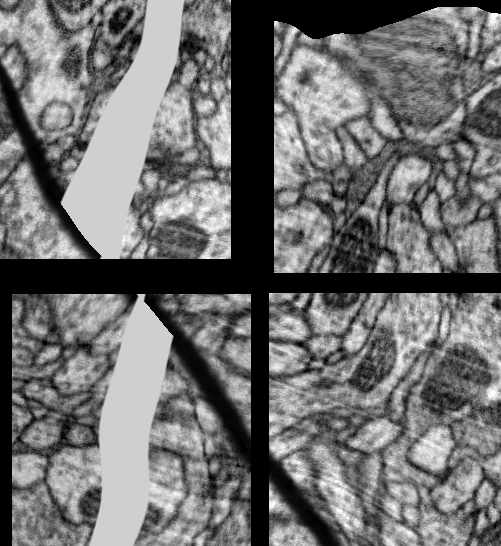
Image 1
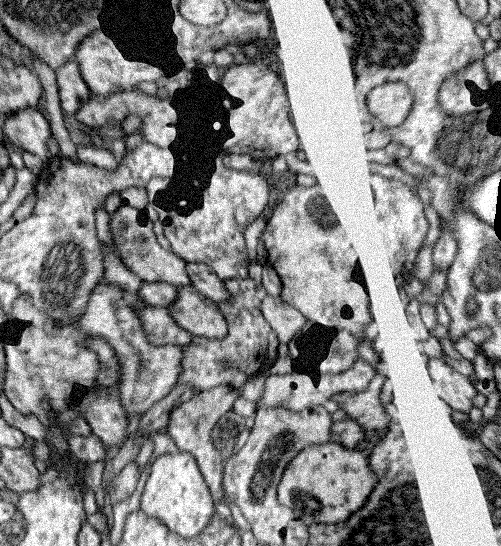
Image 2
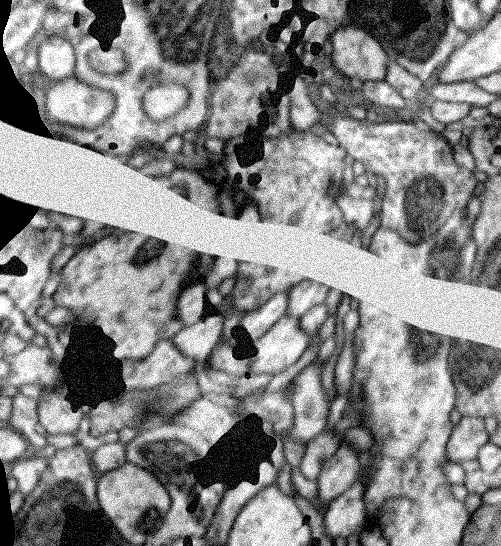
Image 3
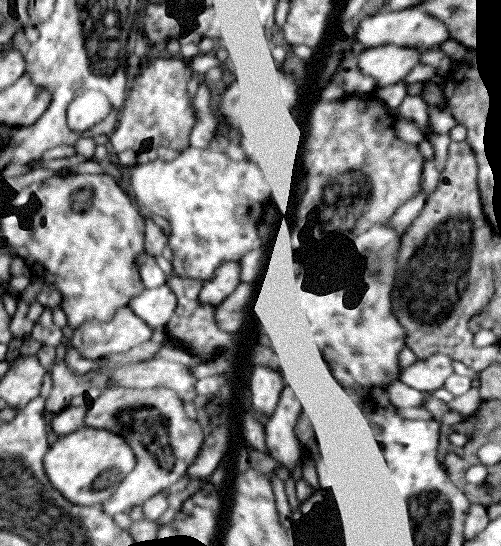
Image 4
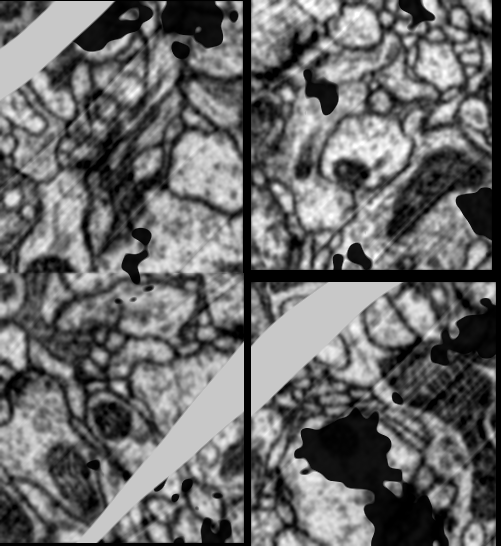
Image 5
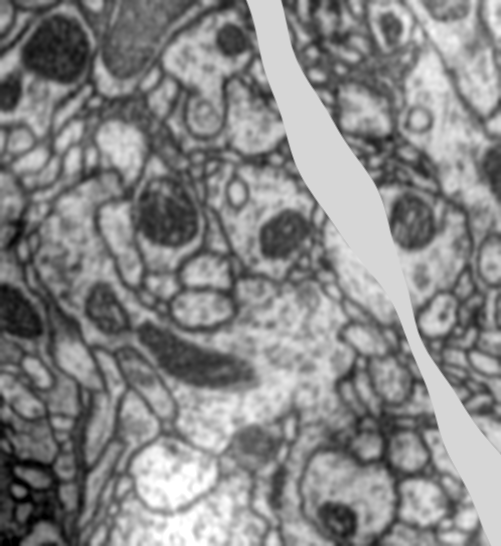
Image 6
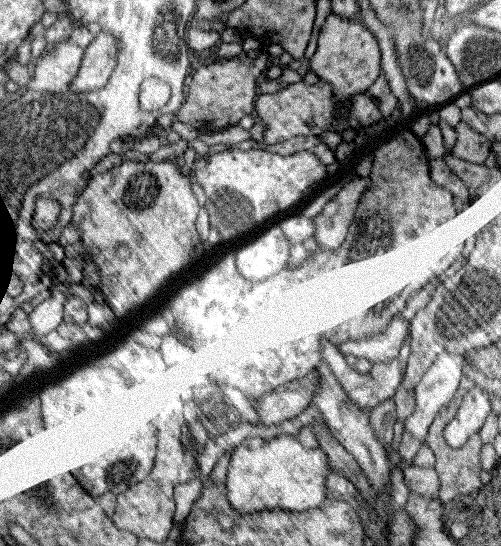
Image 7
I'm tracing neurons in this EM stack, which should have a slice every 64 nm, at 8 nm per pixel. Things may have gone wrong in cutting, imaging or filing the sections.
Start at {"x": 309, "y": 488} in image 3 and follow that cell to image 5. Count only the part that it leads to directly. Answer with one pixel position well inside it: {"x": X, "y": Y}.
{"x": 148, "y": 164}

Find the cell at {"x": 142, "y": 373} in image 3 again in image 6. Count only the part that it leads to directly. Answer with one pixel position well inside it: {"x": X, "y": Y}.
{"x": 394, "y": 384}

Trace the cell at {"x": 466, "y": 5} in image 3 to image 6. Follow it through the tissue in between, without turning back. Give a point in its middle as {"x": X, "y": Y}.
{"x": 91, "y": 0}

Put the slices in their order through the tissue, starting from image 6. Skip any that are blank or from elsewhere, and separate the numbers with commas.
6, 1, 7, 5, 2, 4, 3

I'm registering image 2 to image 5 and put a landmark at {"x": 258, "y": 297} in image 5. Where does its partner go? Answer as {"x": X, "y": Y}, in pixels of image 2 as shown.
{"x": 282, "y": 91}

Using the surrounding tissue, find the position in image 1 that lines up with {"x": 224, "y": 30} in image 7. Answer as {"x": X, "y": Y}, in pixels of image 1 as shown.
{"x": 124, "y": 46}

